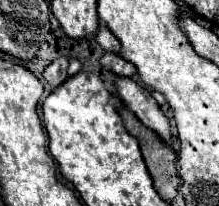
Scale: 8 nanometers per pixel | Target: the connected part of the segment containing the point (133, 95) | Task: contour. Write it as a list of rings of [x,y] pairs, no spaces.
[[[116,77],[116,87],[118,87],[118,95],[126,103],[126,107],[148,129],[152,129],[172,151],[178,151],[178,145],[176,145],[176,141],[172,137],[172,131],[170,131],[170,123],[164,117],[164,113],[160,111],[158,103],[150,97],[150,93],[146,89],[138,87],[132,79],[122,79],[122,77]]]

